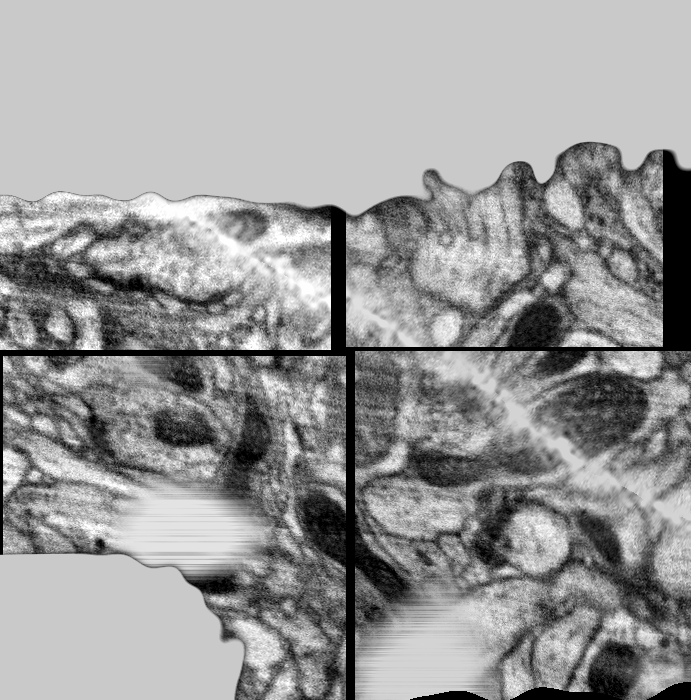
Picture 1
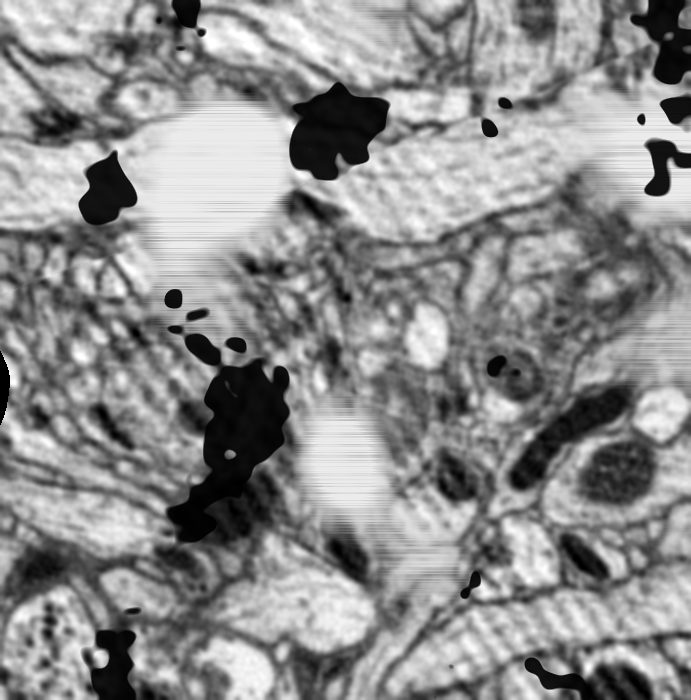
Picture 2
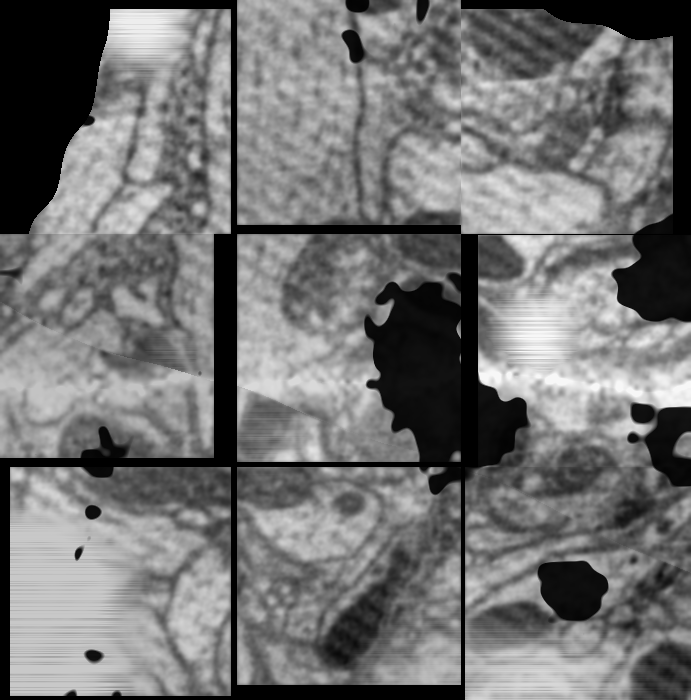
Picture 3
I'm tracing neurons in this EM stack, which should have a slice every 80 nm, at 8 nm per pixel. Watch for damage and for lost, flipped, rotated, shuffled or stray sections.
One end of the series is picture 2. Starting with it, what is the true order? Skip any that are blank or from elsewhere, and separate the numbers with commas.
2, 1, 3

